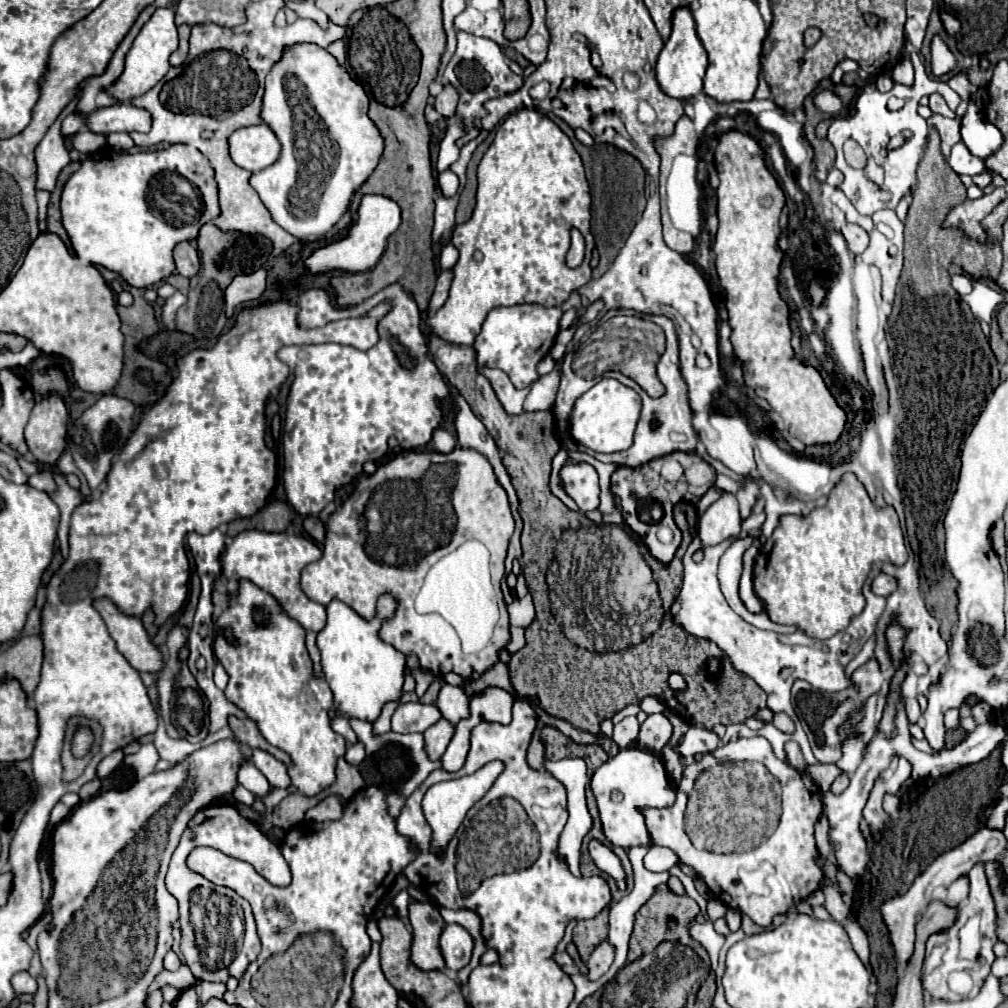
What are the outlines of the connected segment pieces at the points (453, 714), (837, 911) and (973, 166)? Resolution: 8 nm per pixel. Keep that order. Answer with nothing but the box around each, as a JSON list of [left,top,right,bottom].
[[434,684,470,724],[822,886,850,922],[948,142,986,176]]

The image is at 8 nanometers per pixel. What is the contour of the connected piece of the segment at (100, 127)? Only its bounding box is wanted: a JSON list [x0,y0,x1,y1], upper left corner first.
[86,102,152,134]

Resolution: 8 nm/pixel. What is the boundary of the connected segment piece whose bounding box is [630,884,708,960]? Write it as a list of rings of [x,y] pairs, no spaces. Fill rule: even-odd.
[[[666,884],[658,886],[654,896],[638,910],[638,916],[636,916],[636,922],[634,922],[634,932],[632,932],[632,938],[630,938],[630,944],[632,944],[630,954],[642,956],[646,952],[652,952],[660,942],[670,940],[670,942],[680,942],[680,944],[690,946],[692,950],[696,950],[696,954],[700,958],[708,960],[708,952],[702,948],[702,944],[694,942],[692,936],[690,936],[690,924],[696,920],[698,914],[700,914],[700,908],[692,898],[676,896],[674,892],[668,890]]]

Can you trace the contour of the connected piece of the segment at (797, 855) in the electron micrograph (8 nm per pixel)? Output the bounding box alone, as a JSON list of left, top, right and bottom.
[644,736,824,928]

